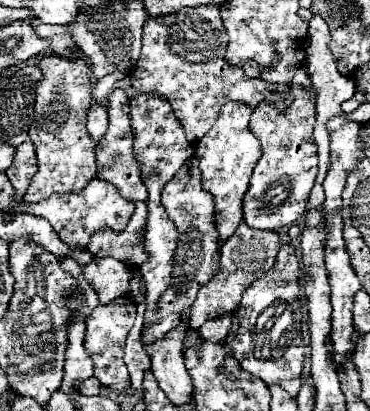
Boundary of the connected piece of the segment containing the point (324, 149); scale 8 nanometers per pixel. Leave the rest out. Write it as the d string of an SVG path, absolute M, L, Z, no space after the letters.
M314 17L310 21L310 29L308 29L308 39L306 39L306 69L308 69L308 75L314 83L314 89L318 91L318 99L316 99L316 127L314 127L314 139L316 139L316 145L318 145L318 157L320 157L320 167L318 167L318 177L316 181L324 181L326 173L328 173L328 159L330 159L330 139L328 139L328 129L326 129L326 121L330 121L330 117L336 117L336 115L342 115L342 109L340 105L344 101L348 101L352 95L354 95L354 81L352 77L344 77L338 73L336 69L336 63L332 59L332 53L328 49L328 43L330 43L330 33L328 33L328 27L324 23L322 17Z

